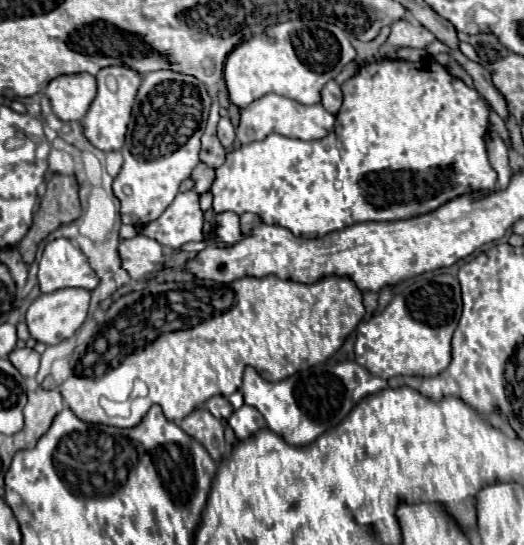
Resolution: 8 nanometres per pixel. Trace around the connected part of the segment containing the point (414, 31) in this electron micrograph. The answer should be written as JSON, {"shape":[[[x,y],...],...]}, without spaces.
{"shape":[[[399,19],[397,23],[391,25],[389,41],[379,51],[381,51],[381,57],[395,59],[397,57],[395,49],[399,49],[399,47],[425,49],[433,39],[435,39],[435,35],[431,31],[425,31],[425,27],[421,27],[419,23],[409,21],[409,19]]]}

